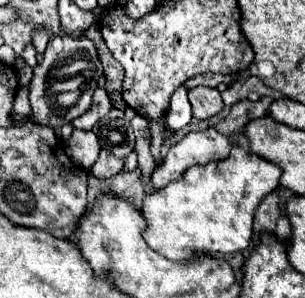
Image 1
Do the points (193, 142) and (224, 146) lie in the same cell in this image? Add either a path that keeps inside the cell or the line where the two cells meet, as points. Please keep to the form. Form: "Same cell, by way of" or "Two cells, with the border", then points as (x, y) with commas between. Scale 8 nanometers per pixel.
Same cell, by way of (208, 148)

